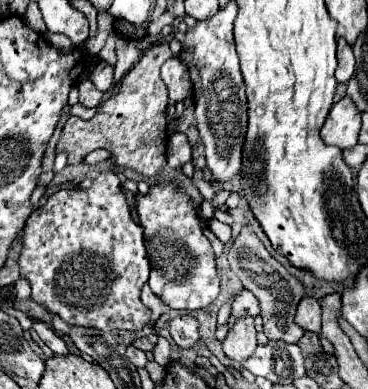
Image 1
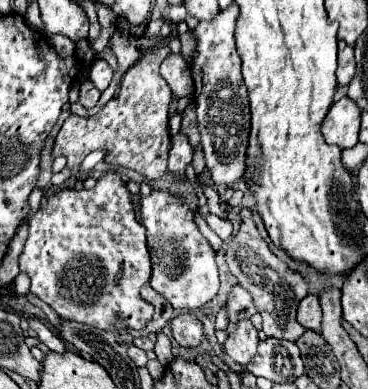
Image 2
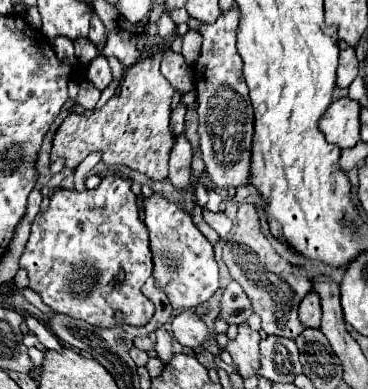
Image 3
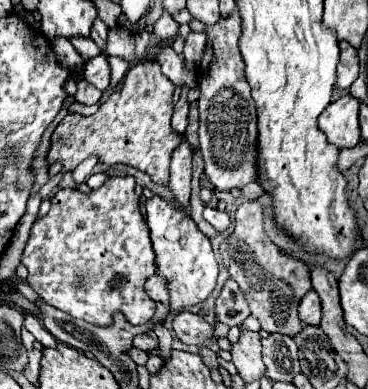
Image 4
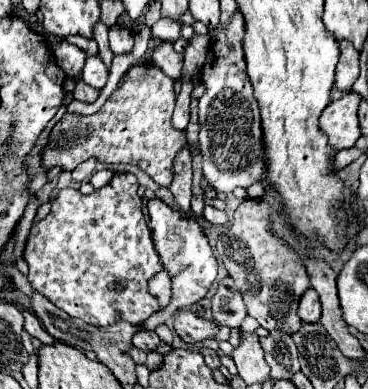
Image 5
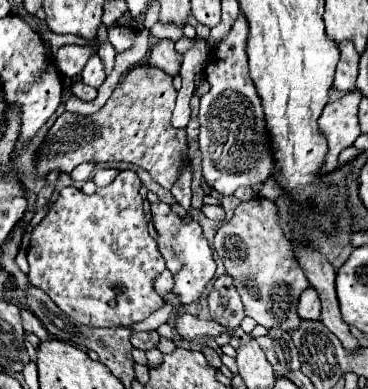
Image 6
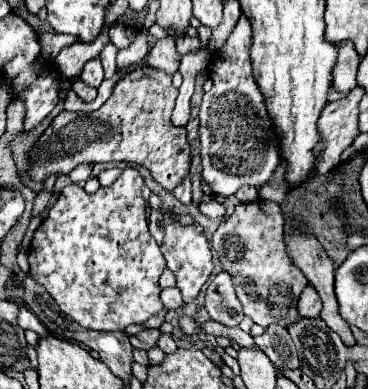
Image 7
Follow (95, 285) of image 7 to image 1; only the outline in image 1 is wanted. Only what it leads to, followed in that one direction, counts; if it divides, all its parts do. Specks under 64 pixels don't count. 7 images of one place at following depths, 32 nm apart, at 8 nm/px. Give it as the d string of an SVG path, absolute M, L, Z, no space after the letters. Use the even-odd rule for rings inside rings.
M112 170L98 174L94 184L88 190L80 190L80 188L58 190L52 196L48 196L46 206L40 206L38 210L34 210L30 214L30 218L26 220L26 228L24 228L24 248L22 248L22 254L20 254L20 274L30 280L32 298L36 302L44 304L54 314L58 314L68 324L92 326L92 328L98 328L98 330L104 330L104 332L110 332L110 330L142 330L144 324L148 324L150 308L144 306L142 300L140 300L140 290L148 282L148 276L150 276L150 260L148 260L148 252L146 252L146 246L144 246L144 228L132 218L132 208L130 208L128 198L122 190L122 182L120 182L118 174L114 174ZM96 254L98 254L98 260L102 260L102 266L96 266ZM106 260L108 260L108 264L104 264ZM96 298L98 298L98 302L96 302Z

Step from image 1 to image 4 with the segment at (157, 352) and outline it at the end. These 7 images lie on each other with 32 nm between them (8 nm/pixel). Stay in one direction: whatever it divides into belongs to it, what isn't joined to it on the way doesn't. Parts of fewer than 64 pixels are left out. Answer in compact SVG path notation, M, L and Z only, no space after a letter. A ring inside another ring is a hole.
M158 324L158 326L154 328L154 332L156 332L158 340L160 340L160 344L158 344L158 348L162 350L162 352L160 352L160 356L162 356L162 358L168 358L170 350L172 350L172 332L170 332L170 330L168 330L164 324Z

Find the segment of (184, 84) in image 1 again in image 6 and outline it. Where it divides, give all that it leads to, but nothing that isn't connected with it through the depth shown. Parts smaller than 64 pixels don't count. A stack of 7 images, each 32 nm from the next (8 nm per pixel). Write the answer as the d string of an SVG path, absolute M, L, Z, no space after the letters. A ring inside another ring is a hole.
M160 40L160 42L152 48L150 58L148 58L148 64L150 64L150 66L158 66L158 68L164 70L168 76L178 74L180 62L182 62L182 56L174 50L174 42L172 42L172 40Z

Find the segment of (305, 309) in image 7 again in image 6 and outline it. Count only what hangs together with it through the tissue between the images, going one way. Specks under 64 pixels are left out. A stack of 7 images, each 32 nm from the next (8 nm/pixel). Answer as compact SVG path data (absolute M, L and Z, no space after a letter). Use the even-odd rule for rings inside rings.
M306 288L298 302L298 316L304 320L318 320L320 318L320 298L314 288Z

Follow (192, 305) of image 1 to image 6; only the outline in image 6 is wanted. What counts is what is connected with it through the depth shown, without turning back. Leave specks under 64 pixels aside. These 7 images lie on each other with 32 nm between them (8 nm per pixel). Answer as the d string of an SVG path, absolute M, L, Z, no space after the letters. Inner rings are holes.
M164 202L152 204L152 214L154 214L154 226L160 234L158 248L166 260L166 268L174 274L174 290L180 294L182 304L190 304L190 302L198 300L204 286L214 278L216 262L214 262L210 244L204 238L198 222L194 222L194 220L182 222L182 218L176 216ZM164 305L160 310L151 314L146 320L131 325L130 328L132 333L156 330L160 325L168 322L170 312L172 312L174 308L174 305Z

